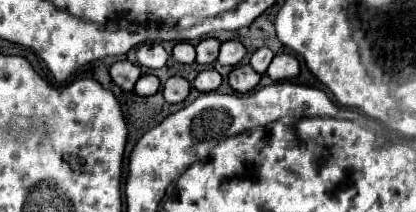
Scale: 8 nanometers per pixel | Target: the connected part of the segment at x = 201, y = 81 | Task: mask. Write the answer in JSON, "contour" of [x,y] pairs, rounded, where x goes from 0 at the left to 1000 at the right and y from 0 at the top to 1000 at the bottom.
{"contour":[[[490,325],[490,335],[466,373],[466,410],[471,410],[476,429],[486,429],[486,439],[495,439],[495,429],[519,429],[519,420],[529,410],[529,382],[534,382],[534,363],[529,363],[524,335],[514,335],[514,325]]]}

